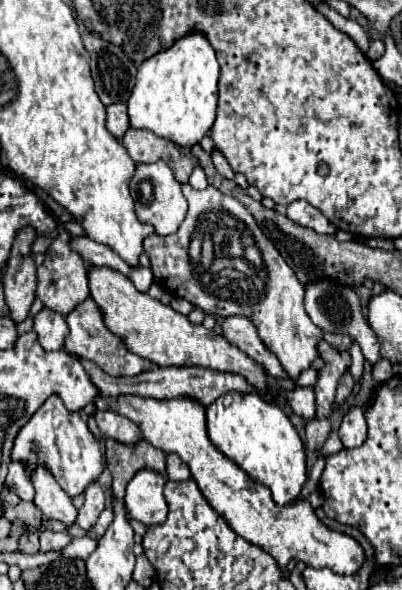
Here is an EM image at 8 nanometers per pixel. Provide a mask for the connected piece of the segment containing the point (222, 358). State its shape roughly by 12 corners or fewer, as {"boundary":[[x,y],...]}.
{"boundary":[[88,265],[104,325],[160,367],[266,371],[114,269]]}

